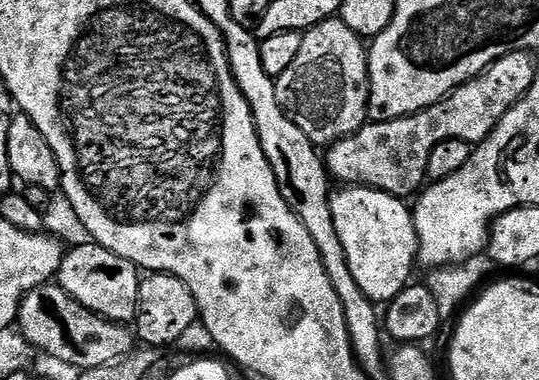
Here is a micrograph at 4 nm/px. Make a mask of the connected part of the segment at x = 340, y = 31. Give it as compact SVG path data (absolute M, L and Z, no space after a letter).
M339 18L327 20L314 26L302 38L302 50L298 50L298 58L286 70L286 74L275 77L278 102L284 113L310 138L317 146L327 146L336 140L353 136L364 127L368 120L368 54L365 41L346 22Z

